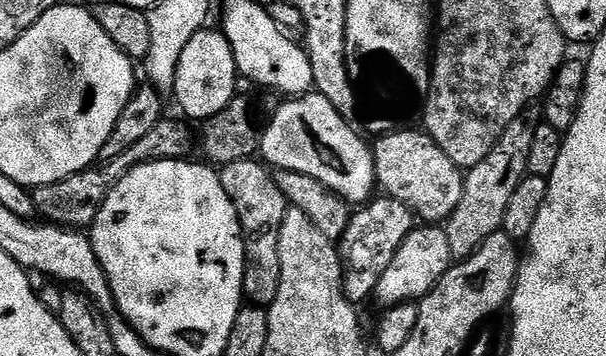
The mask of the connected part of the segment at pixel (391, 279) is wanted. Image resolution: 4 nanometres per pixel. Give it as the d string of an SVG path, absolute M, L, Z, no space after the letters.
M416 226L404 238L400 250L396 250L396 258L384 270L384 275L376 286L373 294L375 301L379 300L382 306L395 304L409 304L421 301L444 278L444 274L451 268L454 255L448 247L448 234L442 226Z

